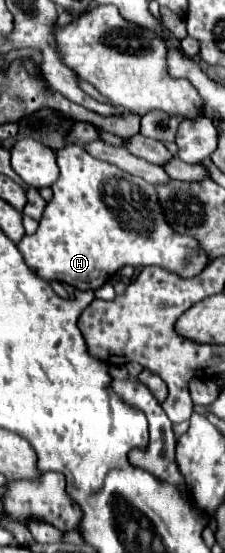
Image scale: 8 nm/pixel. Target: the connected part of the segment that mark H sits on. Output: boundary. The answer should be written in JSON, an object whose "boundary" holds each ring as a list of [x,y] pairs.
{"boundary":[[[81,146],[57,150],[57,166],[61,174],[51,186],[53,200],[47,204],[37,232],[33,236],[23,236],[23,240],[17,244],[27,266],[31,266],[39,278],[59,280],[77,290],[97,290],[123,266],[161,266],[179,274],[181,278],[193,278],[209,264],[209,256],[201,250],[195,238],[171,230],[163,208],[159,206],[159,196],[155,196],[155,186],[123,172],[109,162],[93,158]]]}

